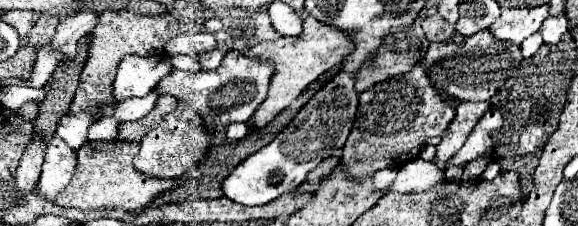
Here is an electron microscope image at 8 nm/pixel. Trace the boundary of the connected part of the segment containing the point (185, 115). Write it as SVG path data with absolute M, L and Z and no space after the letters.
M178 100L178 106L162 118L162 122L140 140L140 152L134 158L136 170L156 178L178 178L186 170L200 164L210 146L204 120L196 108Z

